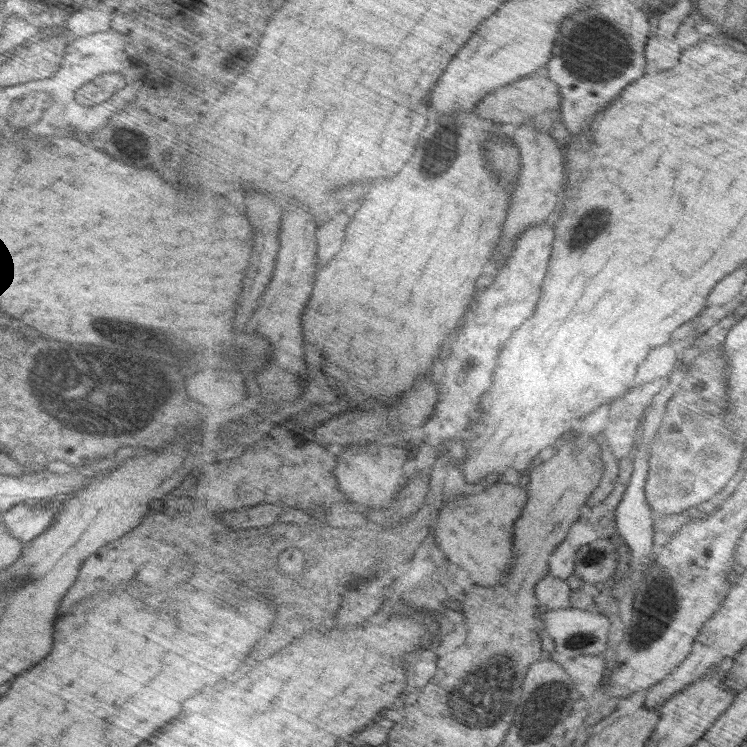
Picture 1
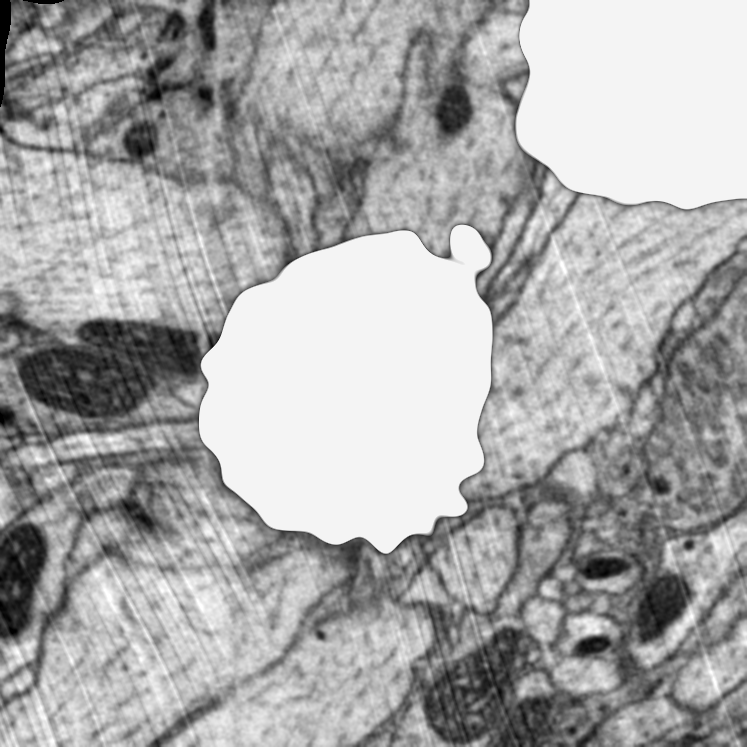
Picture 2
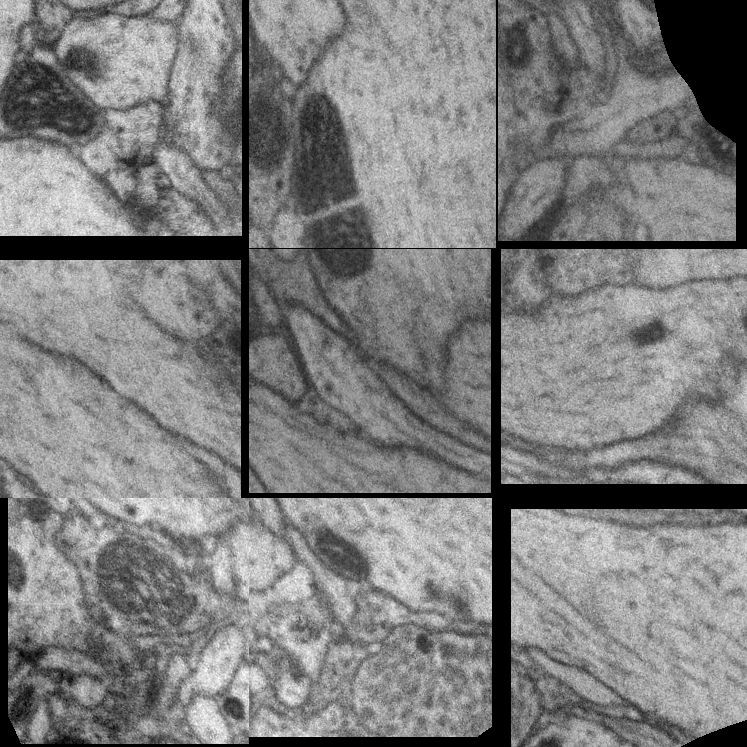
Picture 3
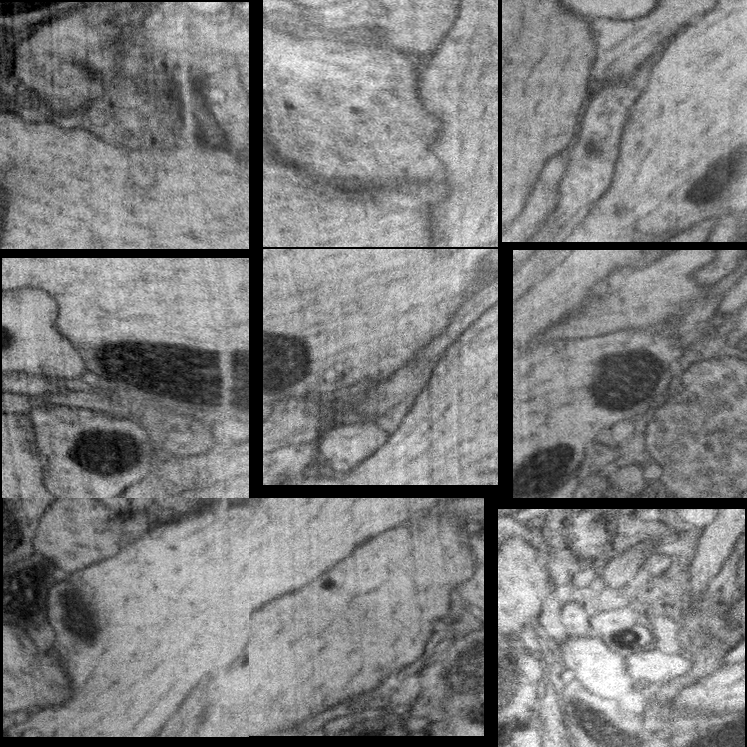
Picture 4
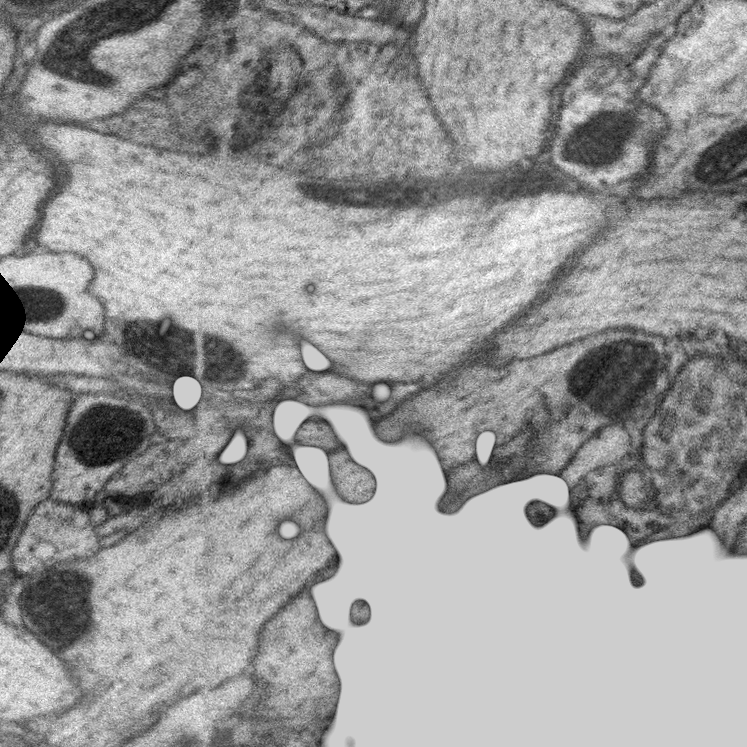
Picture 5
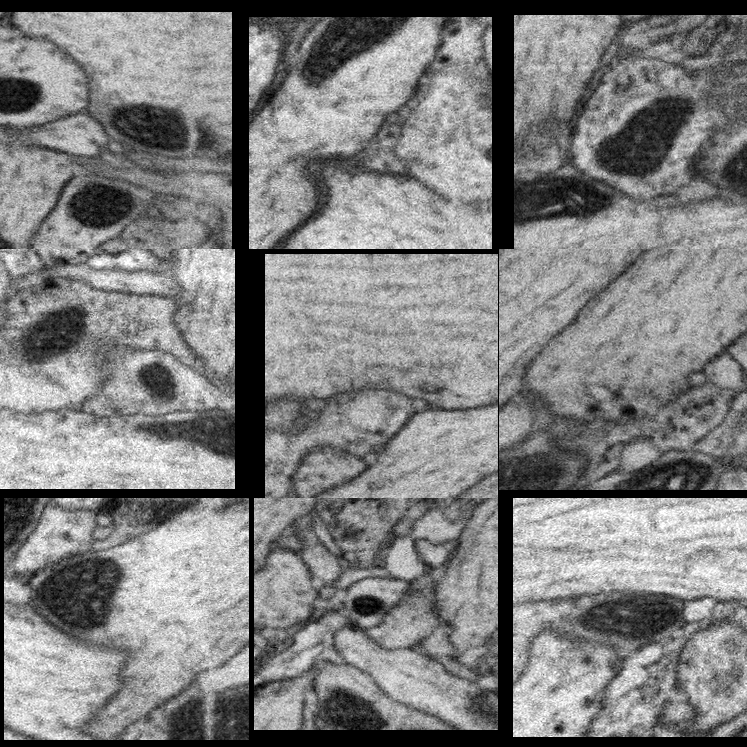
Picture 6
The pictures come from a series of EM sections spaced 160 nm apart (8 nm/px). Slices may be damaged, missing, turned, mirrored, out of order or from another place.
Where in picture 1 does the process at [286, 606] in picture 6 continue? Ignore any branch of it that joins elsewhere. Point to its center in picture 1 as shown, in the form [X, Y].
[478, 532]

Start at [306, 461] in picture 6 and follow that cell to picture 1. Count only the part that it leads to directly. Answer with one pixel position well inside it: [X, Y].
[372, 474]

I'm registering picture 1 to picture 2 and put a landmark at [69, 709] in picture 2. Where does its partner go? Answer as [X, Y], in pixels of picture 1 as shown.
[49, 710]

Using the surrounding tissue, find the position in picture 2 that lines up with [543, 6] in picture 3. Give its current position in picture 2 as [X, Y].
[120, 95]

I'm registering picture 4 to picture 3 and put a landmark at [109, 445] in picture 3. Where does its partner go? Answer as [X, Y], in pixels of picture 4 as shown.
[334, 628]

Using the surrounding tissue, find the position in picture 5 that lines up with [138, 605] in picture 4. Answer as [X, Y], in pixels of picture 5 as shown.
[116, 610]

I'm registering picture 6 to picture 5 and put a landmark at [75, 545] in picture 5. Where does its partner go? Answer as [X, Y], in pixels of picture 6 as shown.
[89, 540]

